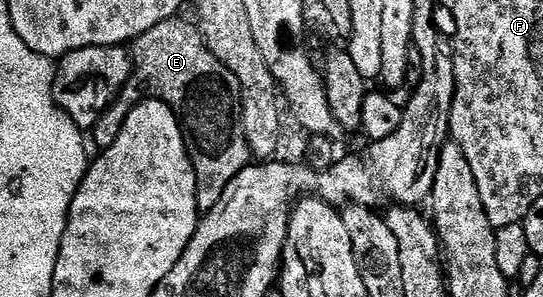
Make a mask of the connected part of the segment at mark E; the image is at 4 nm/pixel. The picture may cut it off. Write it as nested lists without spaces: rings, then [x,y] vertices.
[[[181,19],[164,20],[159,22],[159,26],[151,26],[151,30],[147,30],[142,36],[132,41],[131,57],[132,63],[136,65],[136,79],[141,79],[153,91],[150,93],[156,99],[170,104],[174,110],[185,108],[185,116],[183,112],[180,117],[181,127],[185,134],[189,160],[193,164],[197,179],[197,210],[198,213],[204,214],[215,207],[219,198],[223,198],[223,190],[231,186],[233,179],[244,168],[250,167],[251,153],[241,121],[239,78],[235,78],[235,74],[231,74],[231,70],[227,70],[227,66],[219,62],[215,54],[211,54],[207,42],[201,36],[201,29],[196,23],[189,21],[188,24],[187,21]]]

